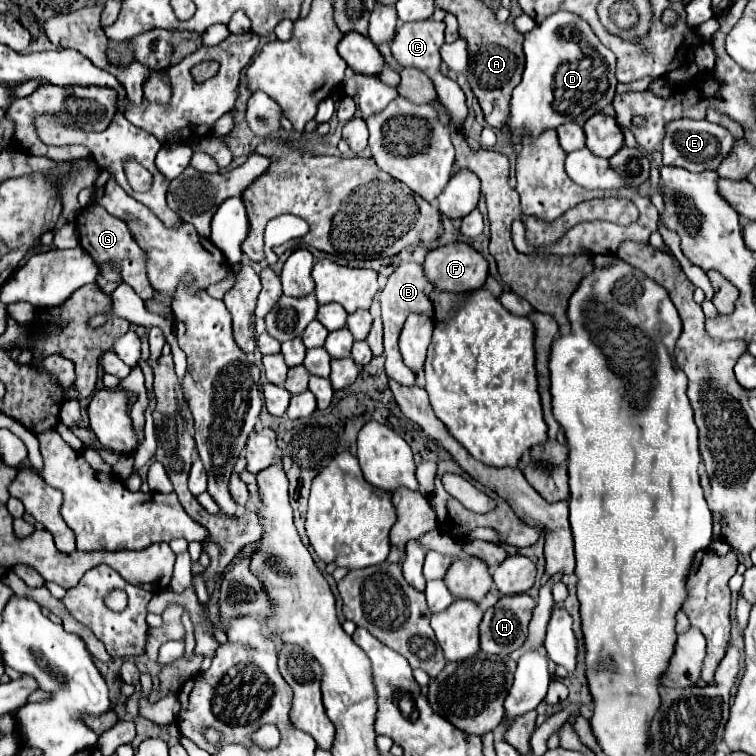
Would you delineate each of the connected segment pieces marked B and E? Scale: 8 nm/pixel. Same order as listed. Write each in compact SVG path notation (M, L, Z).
M416 262L400 264L388 278L386 288L380 292L380 306L382 306L382 322L384 322L384 356L386 356L386 374L394 378L396 382L404 386L412 386L416 382L414 372L402 362L400 350L398 350L398 336L400 330L408 318L408 314L426 314L428 318L434 318L436 322L442 322L450 308L458 304L466 294L448 294L444 290L436 290L432 282L426 280L424 268Z
M676 120L666 126L666 140L662 144L662 156L664 164L668 166L680 166L690 172L704 172L704 170L716 170L720 162L732 152L736 140L734 136L720 124L712 124L708 120Z

